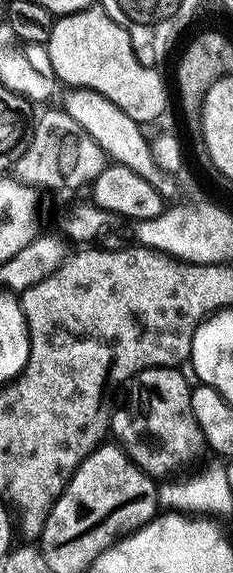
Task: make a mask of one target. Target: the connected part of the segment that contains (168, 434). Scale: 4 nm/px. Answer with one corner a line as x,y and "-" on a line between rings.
158,365
156,369
142,369
141,372
137,374
137,382
139,381
139,386
135,389
135,394
131,397
131,406
128,409
116,408
111,415
111,428
110,432
115,433
114,440
117,442
120,449
131,458
131,462
135,464
138,469
143,470
148,477
152,479
167,479
172,475
179,475
182,469
187,469
195,460
198,459
202,453
205,453
205,442
203,440
203,432
201,427
197,427
197,419
193,419
193,407
191,406
191,390
193,388
192,382
187,382
187,377
182,373
182,368
179,367
168,367
166,365

